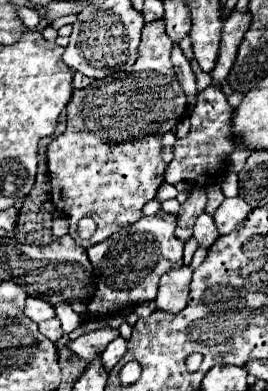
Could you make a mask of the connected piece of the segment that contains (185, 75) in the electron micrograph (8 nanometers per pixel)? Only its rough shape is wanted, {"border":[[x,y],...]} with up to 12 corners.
{"border":[[180,47],[172,49],[172,63],[188,107],[196,105],[196,75]]}

